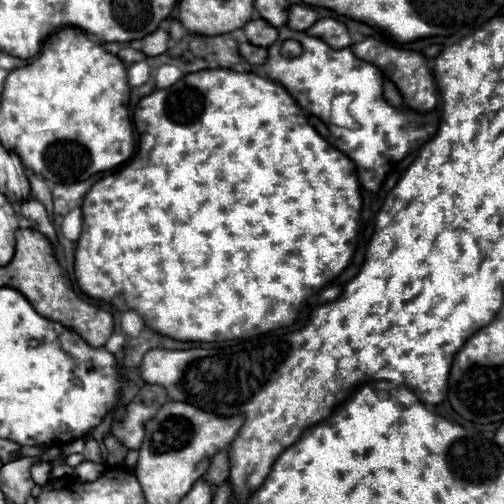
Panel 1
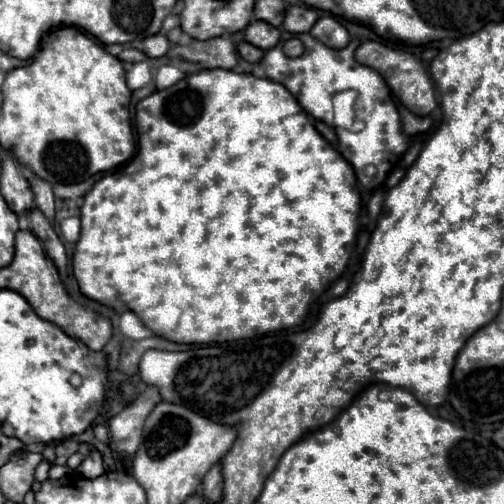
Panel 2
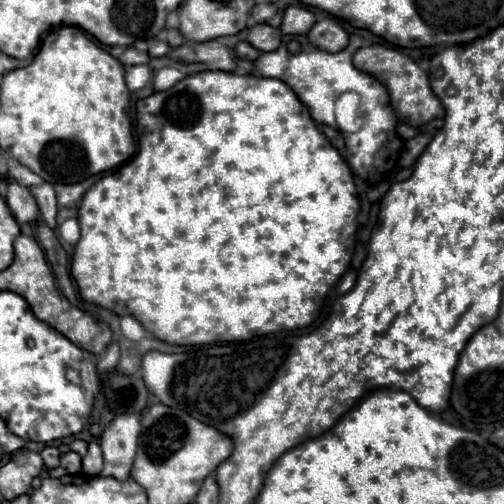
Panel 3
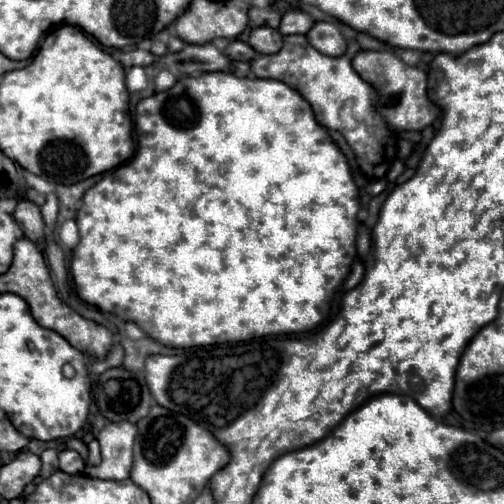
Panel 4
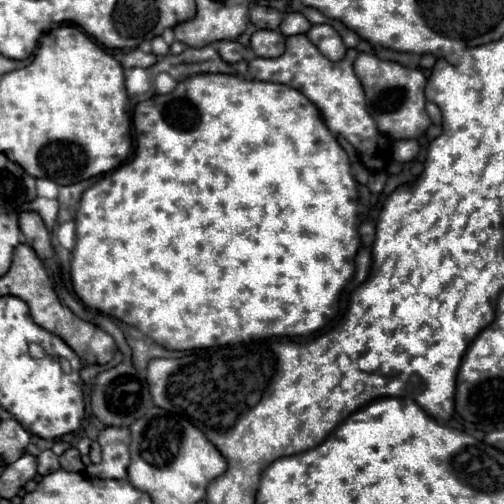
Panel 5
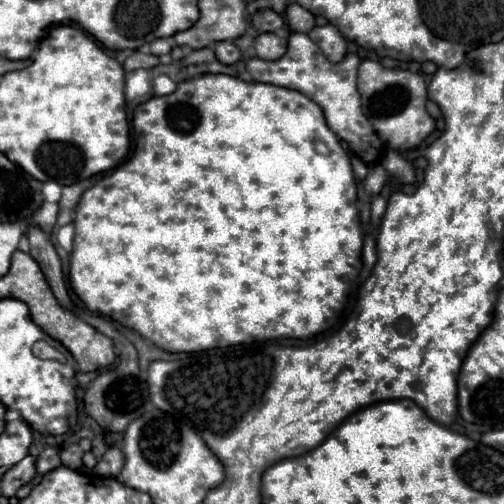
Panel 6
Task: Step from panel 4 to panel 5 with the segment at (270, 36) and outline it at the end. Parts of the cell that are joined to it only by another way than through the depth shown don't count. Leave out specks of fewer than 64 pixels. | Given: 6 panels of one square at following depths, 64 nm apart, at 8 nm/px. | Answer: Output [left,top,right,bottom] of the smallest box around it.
[250,30,284,58]

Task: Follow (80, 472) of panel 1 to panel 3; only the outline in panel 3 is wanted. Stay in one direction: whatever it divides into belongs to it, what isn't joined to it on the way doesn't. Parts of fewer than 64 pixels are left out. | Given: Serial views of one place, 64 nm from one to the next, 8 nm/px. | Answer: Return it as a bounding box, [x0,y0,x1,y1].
[82,442,102,476]

